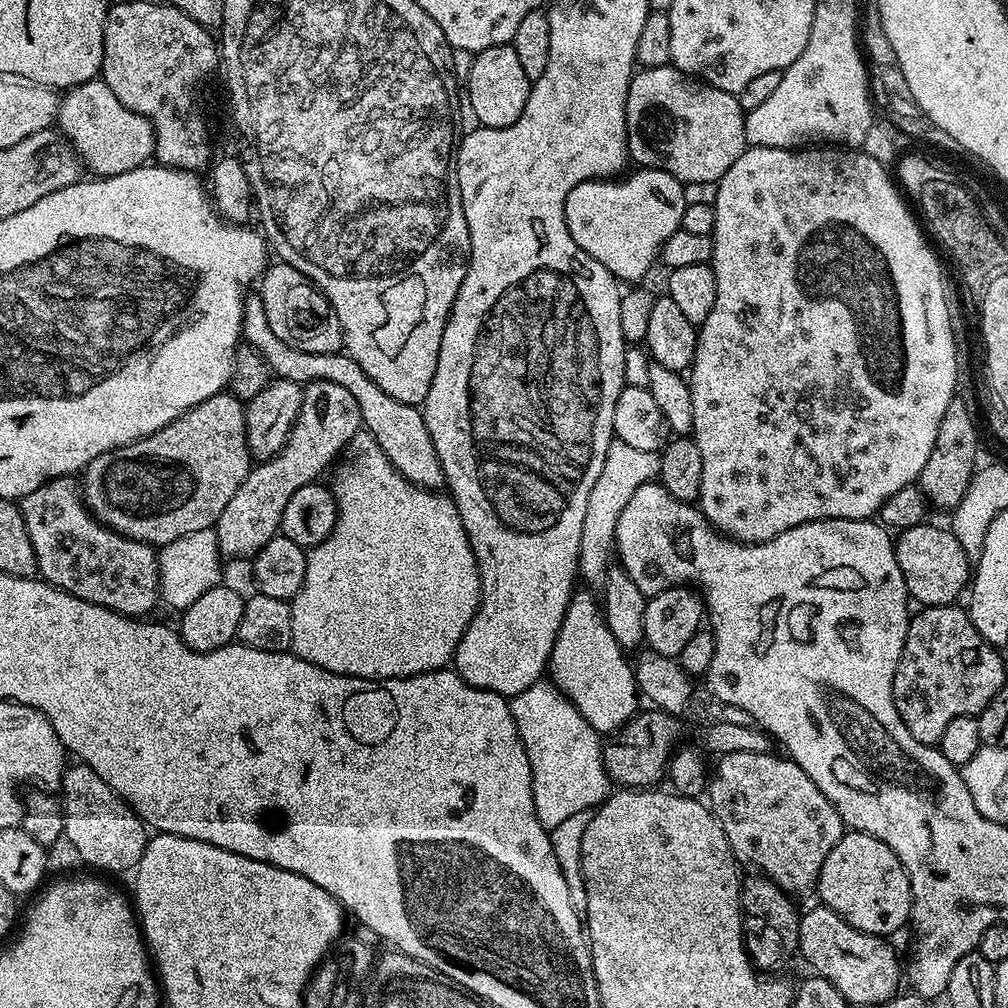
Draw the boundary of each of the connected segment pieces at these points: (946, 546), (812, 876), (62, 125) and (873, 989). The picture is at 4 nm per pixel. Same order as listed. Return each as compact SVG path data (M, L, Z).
M931 522L910 526L903 529L895 537L894 547L898 558L898 566L902 570L902 578L906 582L906 590L915 603L917 600L917 605L937 608L943 604L956 604L963 592L965 595L970 584L970 561L966 550L962 550L958 538L954 538L951 527L939 528L938 525L931 524Z
M725 752L716 764L716 777L711 777L706 788L706 800L722 826L726 838L736 855L737 865L749 864L749 869L759 875L767 876L783 892L793 898L815 893L820 882L822 862L826 854L843 838L846 831L844 820L838 810L829 802L827 795L792 760L772 752L754 754L753 752Z
M102 78L88 80L77 88L69 88L60 96L60 109L56 112L58 130L72 144L81 165L93 177L117 176L135 168L143 168L153 159L156 135L152 124L142 114L134 114L106 86Z
M815 906L800 918L799 955L817 976L826 978L844 996L849 1005L886 1003L901 991L902 968L894 949L883 936L871 936L850 926L837 912Z

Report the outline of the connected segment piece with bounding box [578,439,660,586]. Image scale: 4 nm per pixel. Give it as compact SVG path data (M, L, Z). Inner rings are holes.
M613 439L606 450L606 462L602 462L602 471L590 498L586 498L586 518L582 518L582 538L579 546L578 572L581 579L588 584L603 585L609 565L613 563L616 550L616 527L618 518L630 498L634 498L638 488L643 484L653 483L660 475L660 452L638 450L628 446L622 440Z

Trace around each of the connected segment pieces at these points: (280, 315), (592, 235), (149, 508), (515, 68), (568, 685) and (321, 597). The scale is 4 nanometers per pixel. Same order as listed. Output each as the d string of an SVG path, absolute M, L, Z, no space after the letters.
M283 262L269 263L258 281L258 295L266 310L266 322L270 330L274 330L274 334L278 334L286 346L314 354L341 351L344 335L330 302L312 281L294 270L294 266Z
M637 167L632 171L636 172L629 171L623 178L587 180L574 186L564 207L566 226L574 242L582 246L588 256L601 260L617 273L644 272L652 263L657 263L660 249L664 247L665 242L681 231L680 223L684 213L684 184L681 181L657 168Z
M228 390L222 391L217 396L206 398L206 402L194 406L190 411L182 413L178 418L174 418L174 422L162 426L162 430L158 430L141 440L135 440L133 444L127 444L121 448L114 449L112 452L102 454L98 458L94 458L94 462L90 462L82 473L82 495L85 504L88 505L89 512L101 524L106 525L107 528L113 528L118 534L122 534L126 538L141 540L142 543L153 546L169 544L177 540L179 536L194 534L194 530L215 527L218 518L222 514L222 510L226 508L227 503L230 502L234 492L238 490L238 486L248 476L248 472L252 467L252 459L249 454L248 443L246 442L246 414L244 413L244 406L245 401L237 398L232 392Z
M511 44L490 46L474 55L473 68L466 85L468 104L483 127L505 128L518 122L522 110L526 110L532 86L533 81L526 78L526 70L522 70L518 63L518 54L512 49Z
M573 591L572 601L566 606L566 614L562 626L558 630L558 638L554 642L552 657L548 659L547 671L552 672L551 683L563 692L574 707L585 718L586 722L593 727L596 733L615 734L622 725L627 724L638 711L638 689L636 686L636 673L630 663L626 652L620 648L614 635L610 632L610 626L604 618L602 604L588 592Z
M367 430L357 432L343 460L344 465L340 469L339 467L335 469L335 472L337 471L336 486L334 485L337 504L336 525L322 543L307 553L304 581L298 594L290 601L294 618L291 651L298 658L314 666L322 666L322 670L330 670L339 676L351 676L357 680L394 680L405 676L417 676L422 674L420 636L458 636L461 639L466 626L470 626L474 618L476 607L480 605L480 571L476 565L468 535L462 526L462 518L451 495L440 490L422 488L419 484L410 482L382 452L371 432Z

